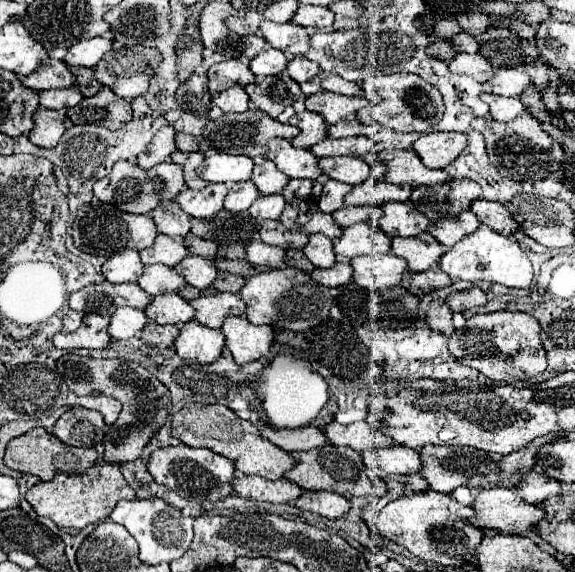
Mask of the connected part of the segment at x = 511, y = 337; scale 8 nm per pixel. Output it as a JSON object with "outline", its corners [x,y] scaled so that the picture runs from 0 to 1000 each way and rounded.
{"outline":[[[856,545],[828,549],[810,559],[810,570],[793,577],[779,594],[783,619],[807,640],[835,647],[859,668],[894,668],[939,657],[950,640],[950,612],[939,598],[939,566],[915,545]]]}

